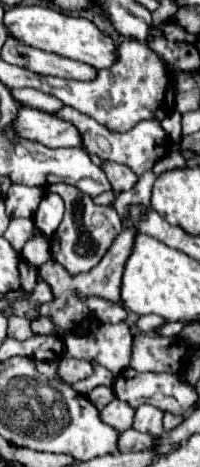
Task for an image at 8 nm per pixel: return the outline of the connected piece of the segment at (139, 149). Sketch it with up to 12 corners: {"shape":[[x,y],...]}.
{"shape":[[71,106],[53,116],[71,122],[83,148],[127,164],[137,176],[171,152],[157,120],[111,132]]}

